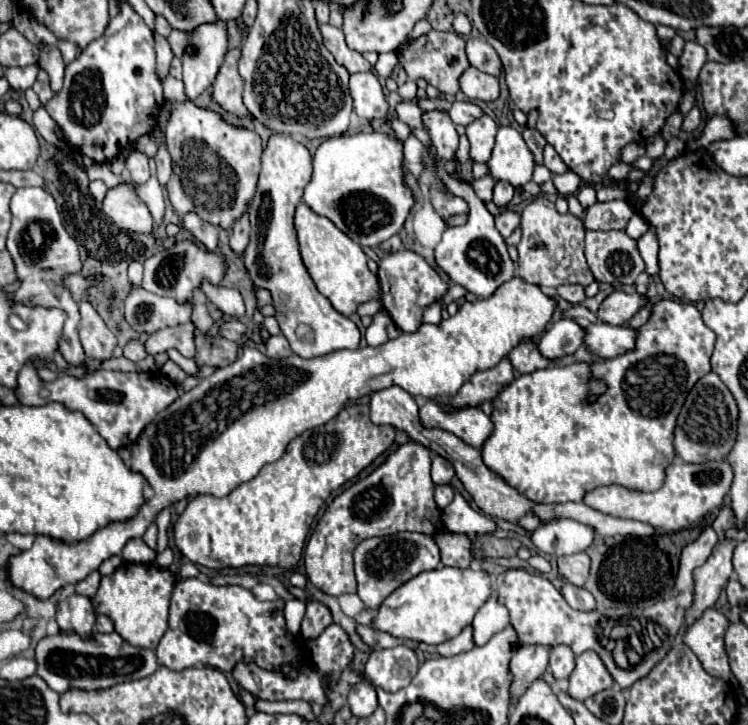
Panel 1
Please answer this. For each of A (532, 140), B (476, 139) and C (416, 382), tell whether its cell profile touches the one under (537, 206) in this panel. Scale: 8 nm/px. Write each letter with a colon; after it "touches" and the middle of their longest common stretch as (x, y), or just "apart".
A: apart
B: apart
C: touches (528, 282)

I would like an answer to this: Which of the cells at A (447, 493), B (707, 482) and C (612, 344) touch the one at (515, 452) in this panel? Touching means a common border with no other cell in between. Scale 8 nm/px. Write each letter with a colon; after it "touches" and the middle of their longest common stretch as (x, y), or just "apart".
A: apart
B: touches (630, 487)
C: touches (624, 353)

